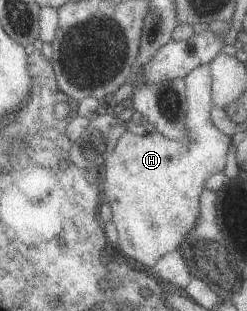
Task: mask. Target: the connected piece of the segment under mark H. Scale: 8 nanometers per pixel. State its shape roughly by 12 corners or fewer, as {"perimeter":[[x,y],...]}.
{"perimeter":[[186,77],[182,139],[125,130],[96,171],[116,247],[152,267],[198,221],[230,137]]}

